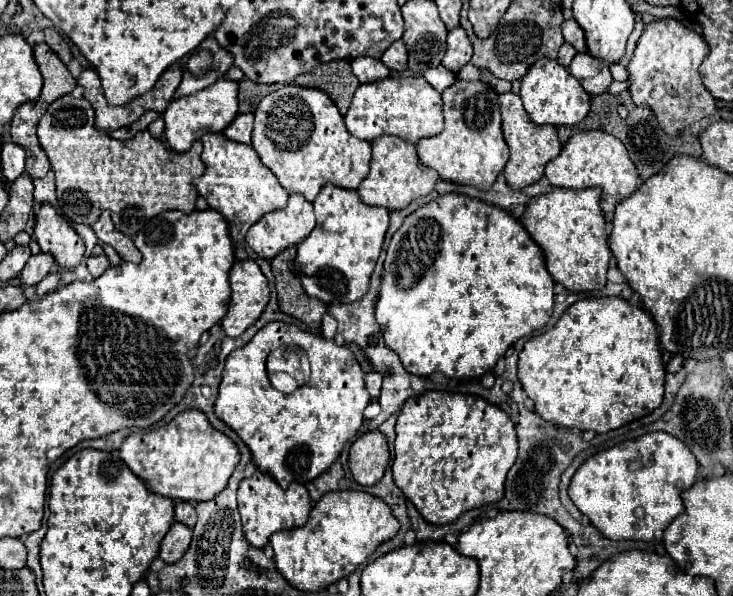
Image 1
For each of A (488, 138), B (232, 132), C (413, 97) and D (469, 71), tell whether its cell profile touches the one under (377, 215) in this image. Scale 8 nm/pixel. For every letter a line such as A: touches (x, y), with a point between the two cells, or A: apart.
A: apart
B: apart
C: apart
D: apart

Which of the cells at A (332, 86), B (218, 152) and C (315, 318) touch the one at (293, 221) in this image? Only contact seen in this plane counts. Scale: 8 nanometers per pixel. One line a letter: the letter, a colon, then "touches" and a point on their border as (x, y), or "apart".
A: apart
B: touches (266, 213)
C: touches (282, 251)

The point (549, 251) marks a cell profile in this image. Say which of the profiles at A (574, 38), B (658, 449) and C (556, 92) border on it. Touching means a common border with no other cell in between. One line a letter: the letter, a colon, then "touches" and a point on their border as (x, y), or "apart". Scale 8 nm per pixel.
A: apart
B: apart
C: apart

